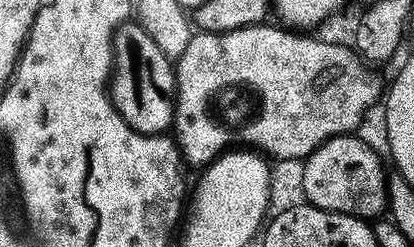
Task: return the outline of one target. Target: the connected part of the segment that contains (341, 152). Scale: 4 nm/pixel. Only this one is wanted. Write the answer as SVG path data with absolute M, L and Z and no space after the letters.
M355 134L336 135L303 160L304 176L300 183L311 206L343 215L354 215L375 221L388 210L388 175L384 163L372 147L367 147Z

